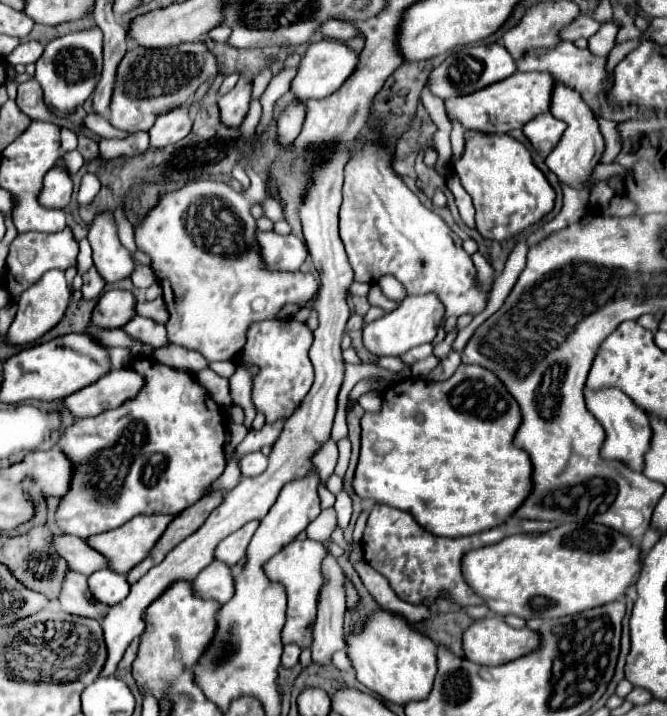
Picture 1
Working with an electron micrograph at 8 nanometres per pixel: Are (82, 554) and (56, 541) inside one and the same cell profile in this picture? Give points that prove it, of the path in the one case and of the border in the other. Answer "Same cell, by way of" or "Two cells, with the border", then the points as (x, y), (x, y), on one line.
Same cell, by way of (69, 547)

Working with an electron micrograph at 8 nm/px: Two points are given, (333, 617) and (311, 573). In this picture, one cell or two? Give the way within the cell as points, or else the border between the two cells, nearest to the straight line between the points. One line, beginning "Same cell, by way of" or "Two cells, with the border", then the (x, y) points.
Two cells, with the border (311, 649), (313, 628), (317, 619), (318, 601), (325, 583), (322, 565), (329, 552)

